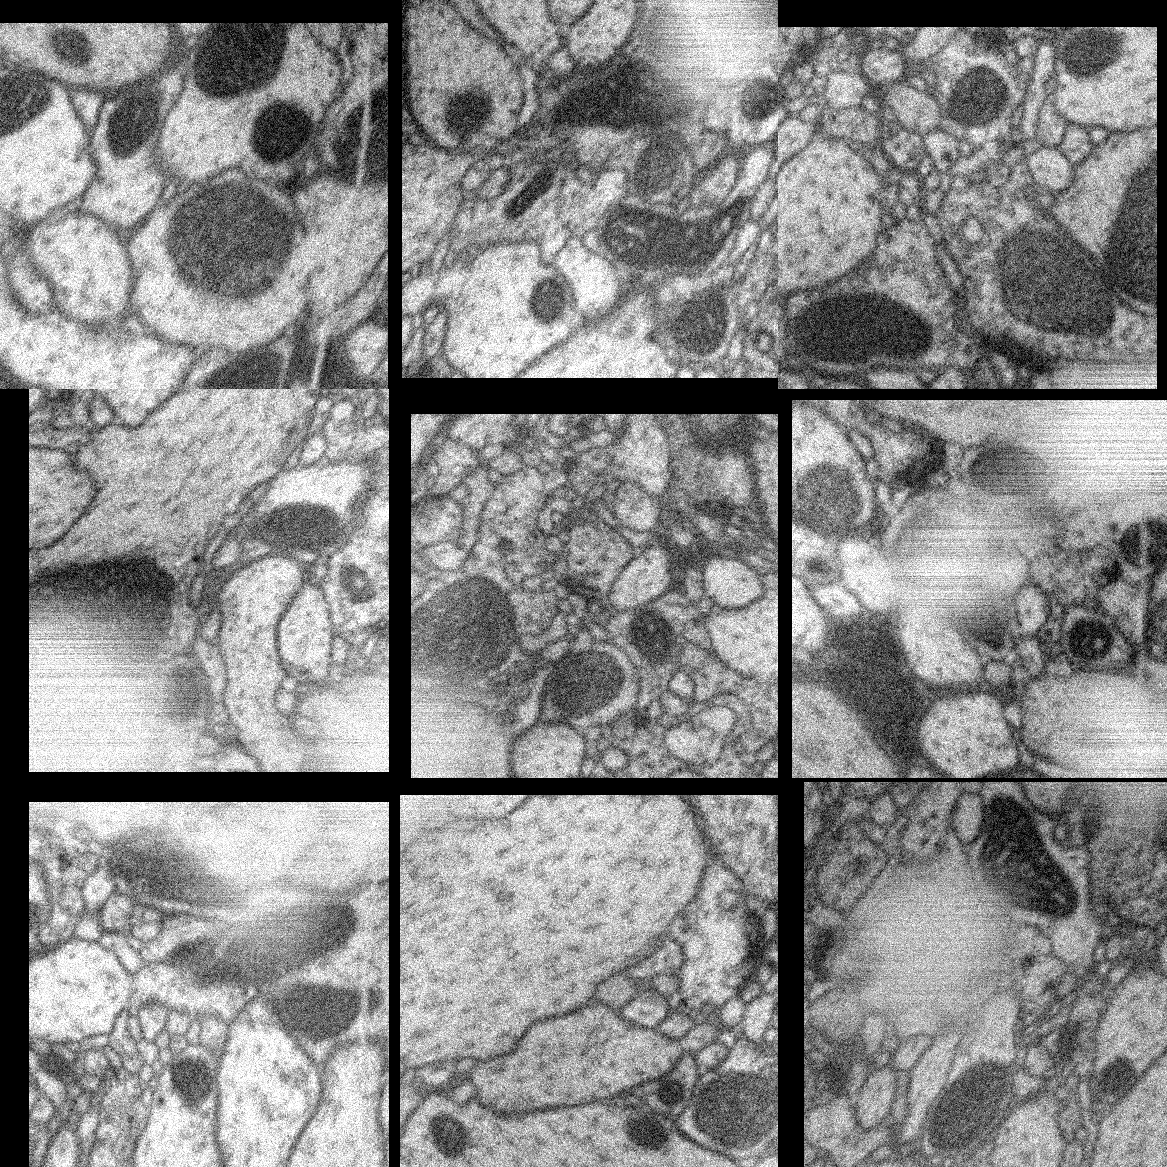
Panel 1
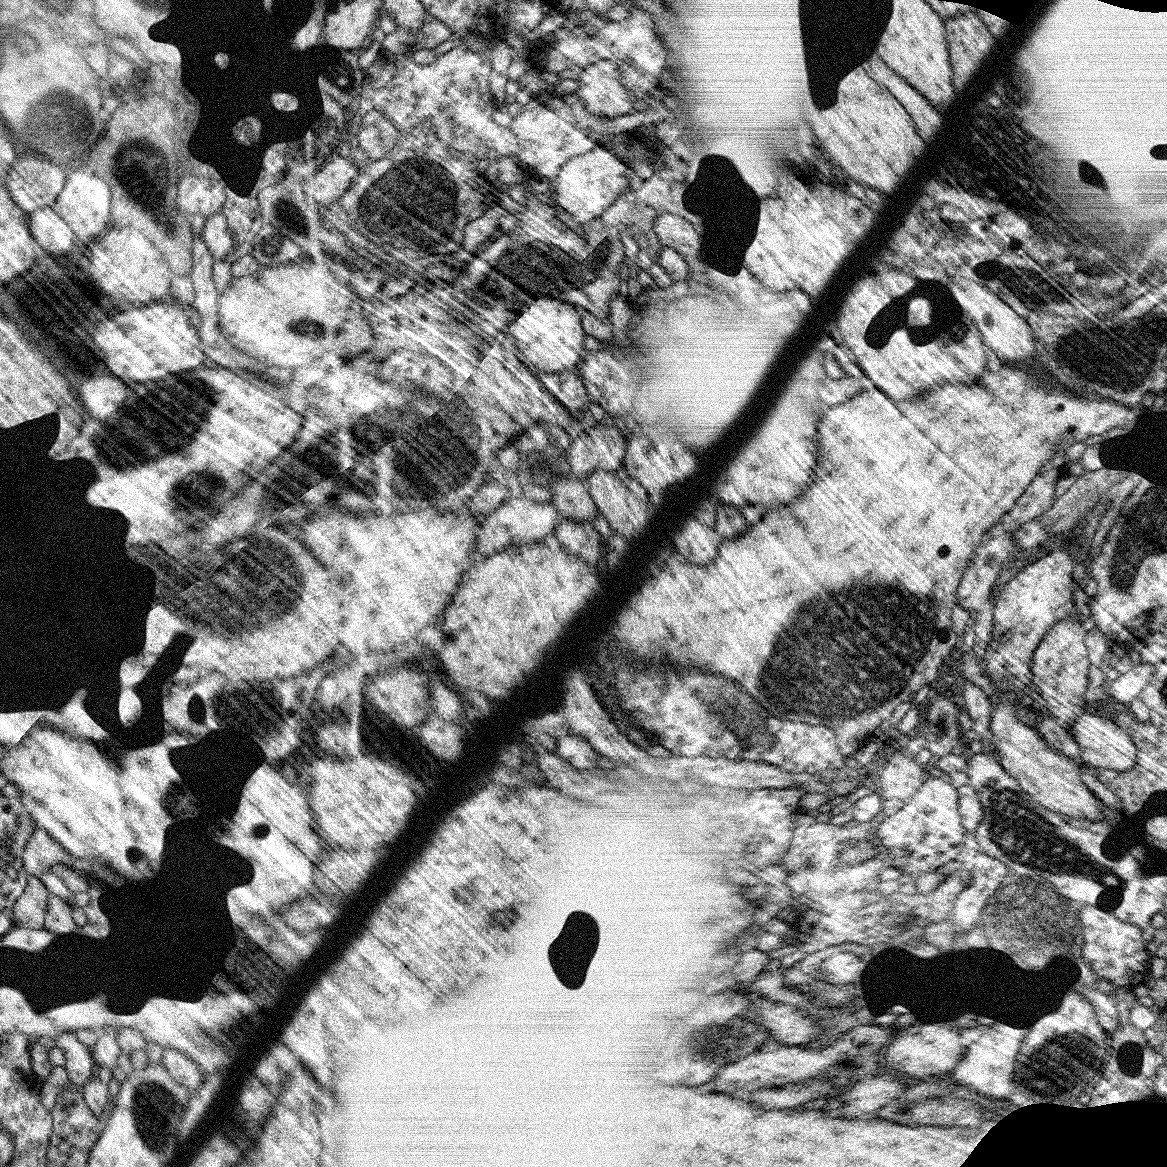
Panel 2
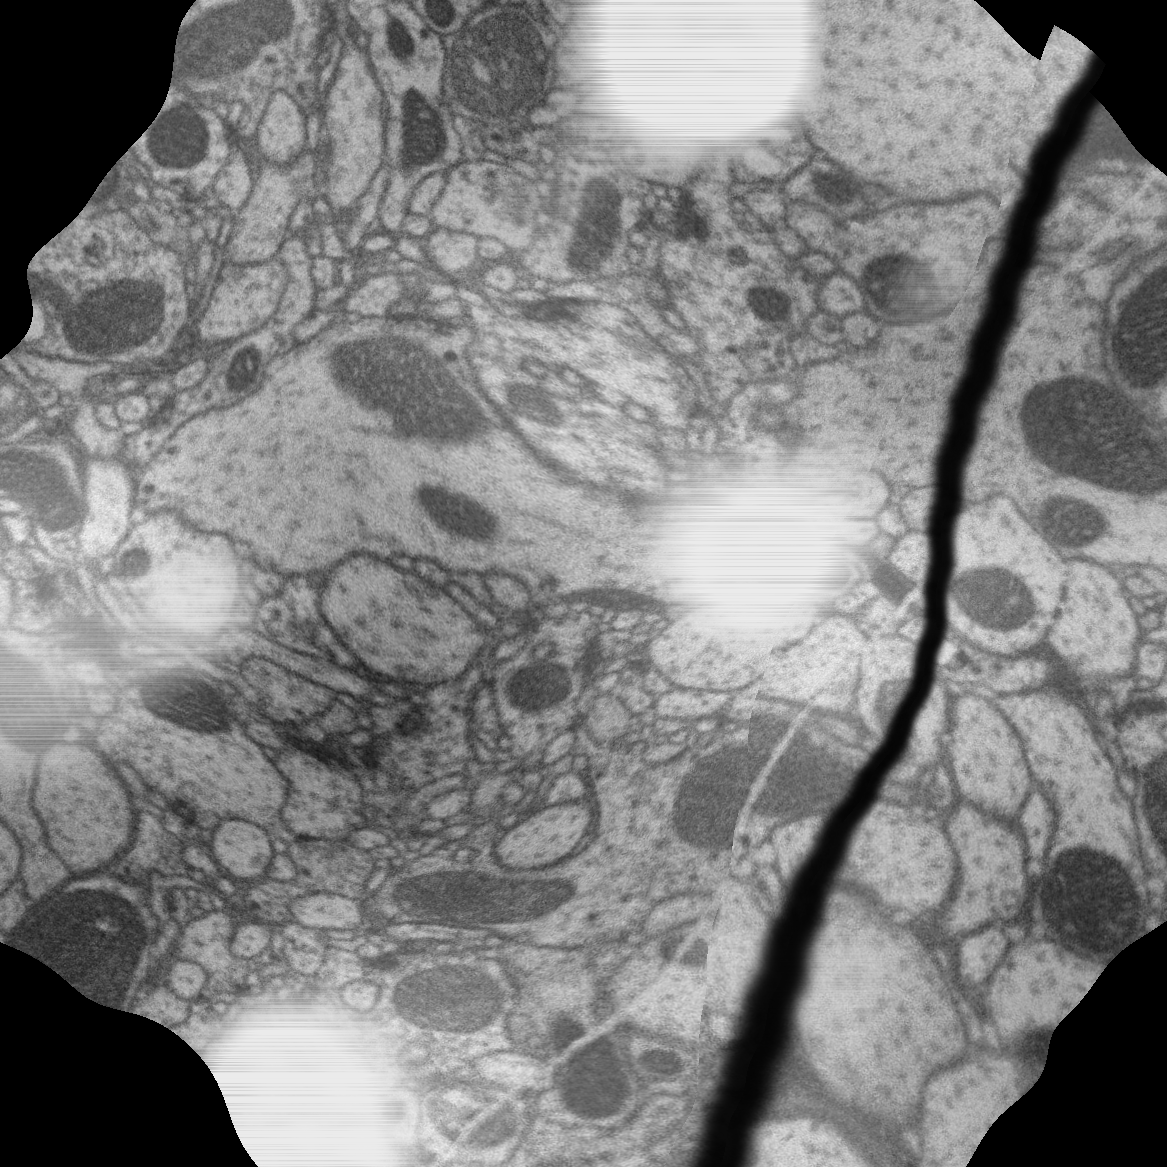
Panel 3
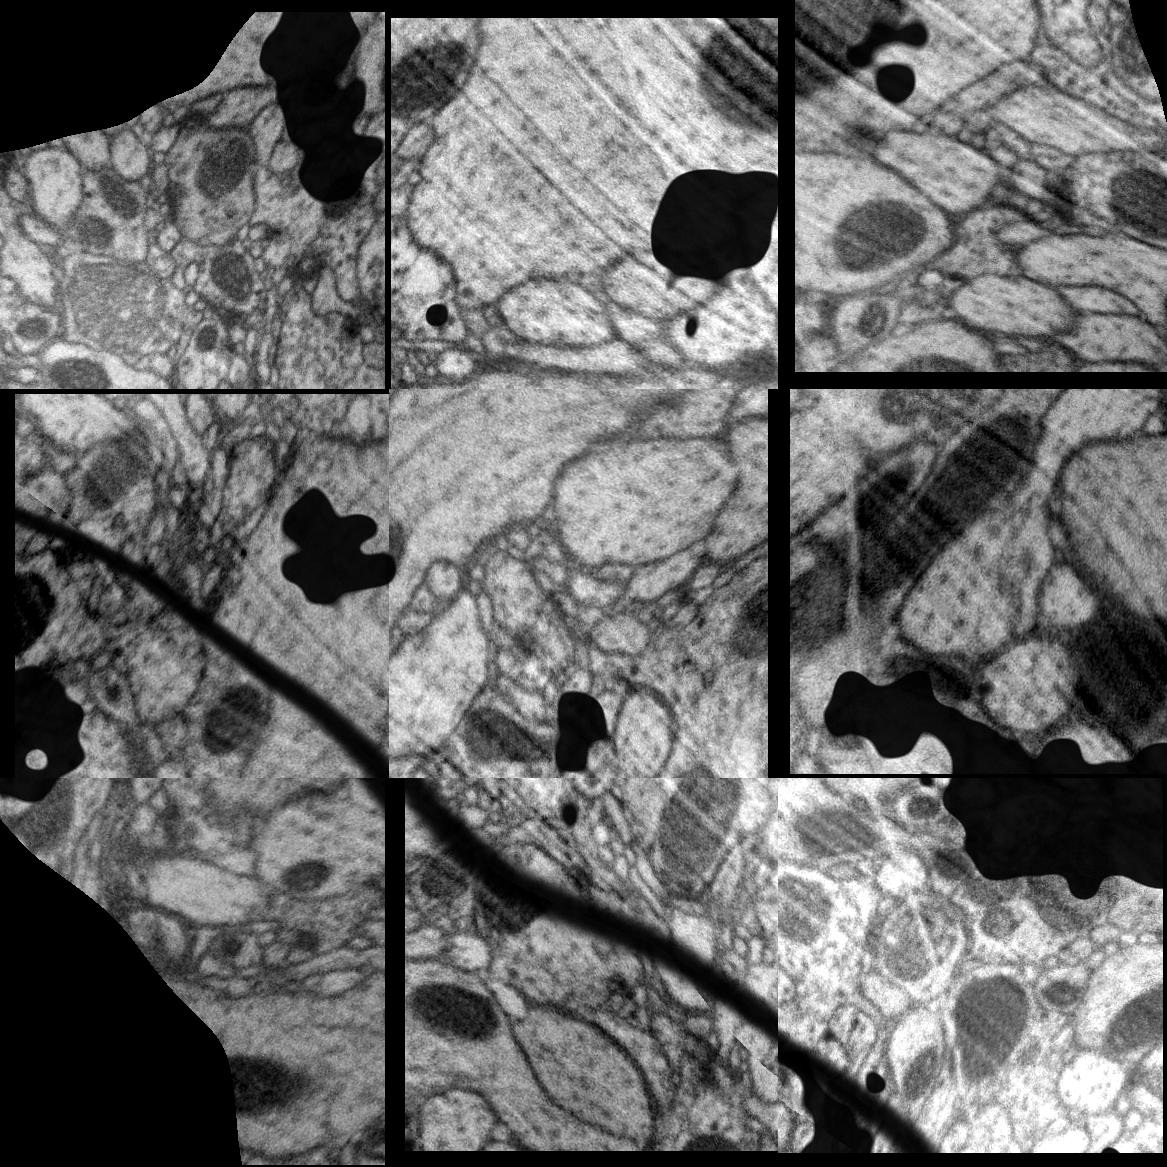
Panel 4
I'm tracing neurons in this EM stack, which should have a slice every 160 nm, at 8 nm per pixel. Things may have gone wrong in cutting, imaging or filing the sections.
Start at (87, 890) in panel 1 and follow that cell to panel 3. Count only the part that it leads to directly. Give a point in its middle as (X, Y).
(1152, 656)

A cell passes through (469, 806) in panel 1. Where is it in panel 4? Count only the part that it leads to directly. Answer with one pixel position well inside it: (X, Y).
(552, 312)

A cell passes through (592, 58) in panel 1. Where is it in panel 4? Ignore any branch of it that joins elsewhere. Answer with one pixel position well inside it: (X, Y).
(451, 1123)

